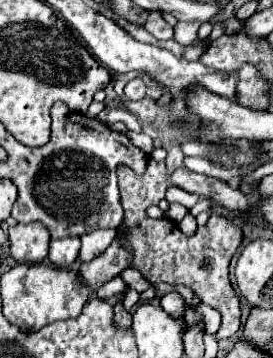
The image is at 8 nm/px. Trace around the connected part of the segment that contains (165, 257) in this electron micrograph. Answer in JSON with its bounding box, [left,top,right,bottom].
[79,159,243,339]

